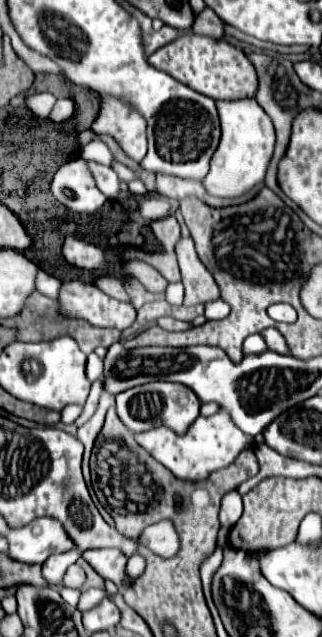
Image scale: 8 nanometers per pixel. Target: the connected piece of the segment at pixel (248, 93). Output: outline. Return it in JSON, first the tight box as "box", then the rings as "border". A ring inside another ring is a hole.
{"box":[148,33,258,101],"border":[[[184,33],[176,41],[160,47],[156,53],[148,57],[148,61],[160,69],[178,79],[180,83],[192,87],[194,91],[200,91],[202,95],[208,95],[216,101],[226,99],[254,99],[258,89],[258,73],[246,53],[224,39],[210,39],[200,37],[196,33]]]}

